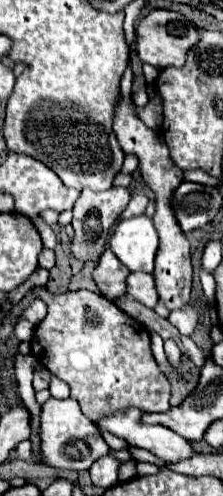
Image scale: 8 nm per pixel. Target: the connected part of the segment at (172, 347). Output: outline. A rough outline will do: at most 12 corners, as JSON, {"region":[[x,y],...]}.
{"region":[[172,339],[164,341],[170,363],[180,365],[180,349]]}

